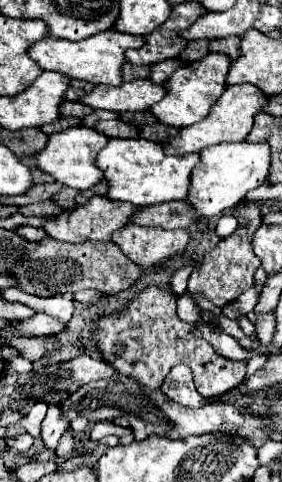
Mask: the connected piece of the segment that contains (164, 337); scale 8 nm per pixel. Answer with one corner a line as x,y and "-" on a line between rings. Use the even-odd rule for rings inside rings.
150,286
140,296
132,298
122,314
114,312
110,316
102,316
94,340
104,360
114,364
120,374
130,376
152,390
158,390
162,386
166,374
176,364
186,364
192,368
196,390
206,398
226,394
228,390
236,388
246,374
246,362
226,360
218,356
212,346
200,336
196,326
186,324
178,318
176,300
178,296
174,292

